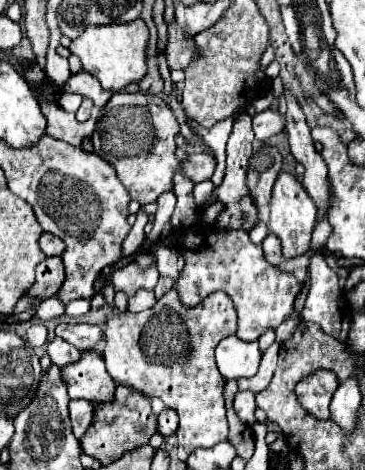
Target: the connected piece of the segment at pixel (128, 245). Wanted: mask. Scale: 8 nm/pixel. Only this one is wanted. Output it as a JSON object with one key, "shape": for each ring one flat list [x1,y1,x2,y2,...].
{"shape":[[140,209,138,211,138,219,136,219,136,223,134,223,134,227,132,227,132,231,128,233,128,237,126,237,126,243,124,243,124,257,130,257,140,245,142,245,142,241,144,241,144,225,148,223,148,215,144,213,144,209]]}

